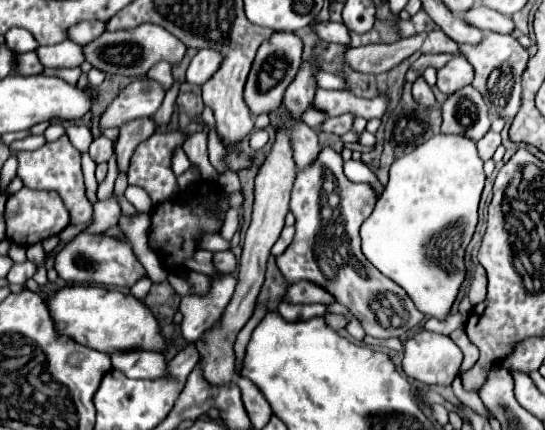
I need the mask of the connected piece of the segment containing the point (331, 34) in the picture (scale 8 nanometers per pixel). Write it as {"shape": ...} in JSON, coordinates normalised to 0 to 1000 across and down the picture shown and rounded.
{"shape":[[[578,51],[571,60],[578,65],[578,74],[585,79],[589,93],[629,102],[629,107],[644,107],[644,84],[640,84],[640,70],[637,70],[633,56],[618,56],[618,51]]]}

